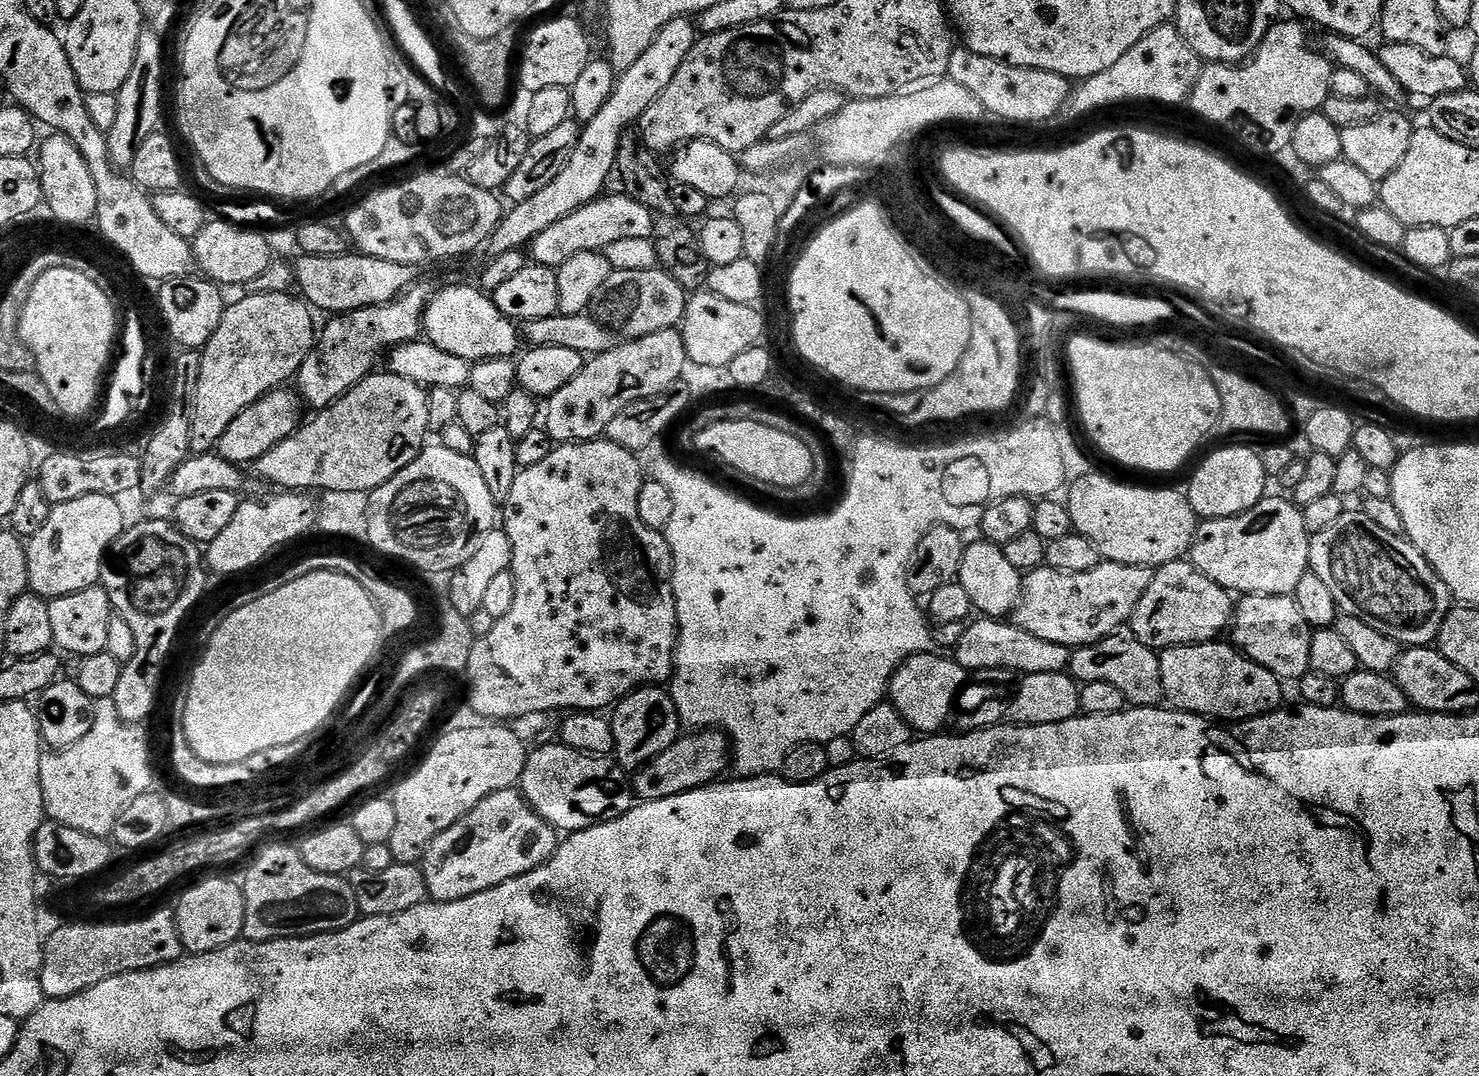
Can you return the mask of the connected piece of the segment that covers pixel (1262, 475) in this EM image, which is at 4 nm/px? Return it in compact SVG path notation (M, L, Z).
M1220 448L1217 452L1212 452L1200 464L1200 469L1192 476L1192 485L1186 488L1186 495L1190 506L1196 512L1201 521L1217 520L1218 518L1230 518L1250 510L1260 500L1264 499L1266 489L1264 487L1270 483L1267 470L1260 457L1260 452L1252 448Z

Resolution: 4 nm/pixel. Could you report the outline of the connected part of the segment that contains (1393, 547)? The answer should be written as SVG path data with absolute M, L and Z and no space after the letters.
M1362 510L1345 511L1334 526L1315 533L1310 546L1308 559L1310 570L1326 582L1333 592L1341 613L1354 618L1362 618L1366 626L1374 626L1378 634L1386 634L1386 638L1394 638L1402 646L1428 646L1440 635L1442 622L1452 611L1454 601L1452 591L1444 585L1442 578L1426 562L1423 554L1404 536L1390 534L1390 530L1382 530Z

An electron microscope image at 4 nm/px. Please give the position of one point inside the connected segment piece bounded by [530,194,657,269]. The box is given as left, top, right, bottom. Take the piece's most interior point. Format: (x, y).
(609, 219)

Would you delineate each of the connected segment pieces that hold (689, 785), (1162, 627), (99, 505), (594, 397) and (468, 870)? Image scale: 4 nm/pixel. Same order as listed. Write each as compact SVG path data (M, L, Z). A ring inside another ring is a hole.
M700 730L695 734L681 735L670 750L662 750L658 758L654 758L649 764L645 764L634 776L634 791L641 801L661 800L662 798L674 798L678 794L686 794L695 788L704 788L707 784L719 781L725 775L724 771L730 768L730 741L719 730Z
M1187 559L1175 560L1155 569L1150 590L1134 610L1130 631L1138 642L1163 650L1183 644L1211 644L1229 631L1234 615L1234 596L1206 574L1197 572Z
M86 494L82 498L74 498L74 502L62 502L55 505L49 520L46 521L46 526L42 526L42 530L38 530L38 534L34 534L27 541L28 561L30 562L29 589L37 596L51 598L97 587L100 584L100 571L108 550L114 541L124 533L126 527L124 508L120 504L123 503L115 496Z
M676 328L658 330L654 334L646 334L646 338L624 340L617 343L616 347L609 352L591 357L585 363L584 369L578 374L574 374L574 378L570 378L570 382L566 382L566 386L562 386L562 390L558 390L558 394L547 397L546 407L542 412L542 427L557 445L575 444L603 437L606 426L610 426L612 419L617 414L622 414L622 410L626 410L626 406L630 406L642 398L650 398L669 391L675 385L672 383L683 374L684 367L689 367L689 364L684 337Z
M516 788L498 790L498 794L490 794L490 798L482 798L468 816L463 816L450 830L438 834L434 842L426 850L422 867L428 895L436 902L454 902L462 898L470 898L474 894L482 894L482 890L490 890L494 886L502 886L502 882L510 882L510 878L518 878L527 872L533 872L552 857L558 847L558 832L547 824L536 811L530 807L523 794Z

